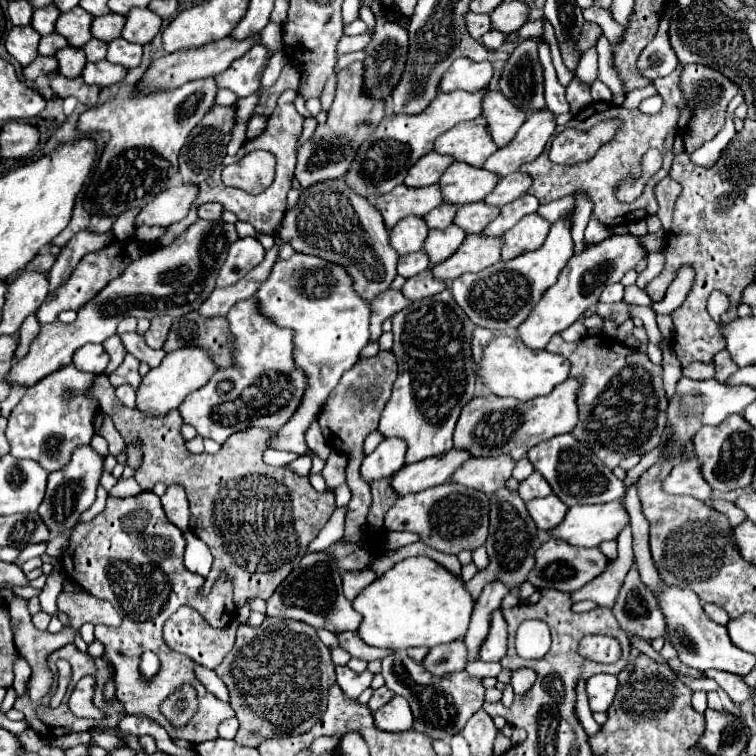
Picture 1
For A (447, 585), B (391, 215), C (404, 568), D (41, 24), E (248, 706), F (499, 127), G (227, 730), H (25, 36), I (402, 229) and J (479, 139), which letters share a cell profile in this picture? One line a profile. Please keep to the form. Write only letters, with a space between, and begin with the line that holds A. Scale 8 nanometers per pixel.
A C
B
D
E
F
G
H
I
J

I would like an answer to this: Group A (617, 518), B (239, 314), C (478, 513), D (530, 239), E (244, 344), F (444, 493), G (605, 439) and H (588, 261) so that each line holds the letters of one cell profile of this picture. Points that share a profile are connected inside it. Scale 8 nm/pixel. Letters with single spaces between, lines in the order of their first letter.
A
B E
C F
D
G
H

